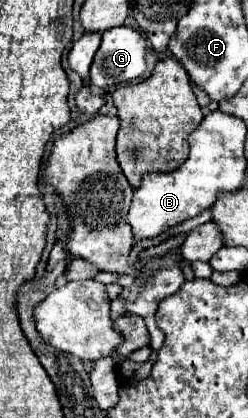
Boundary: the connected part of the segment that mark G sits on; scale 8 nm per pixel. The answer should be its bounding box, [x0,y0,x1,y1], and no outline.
[90,26,146,88]

